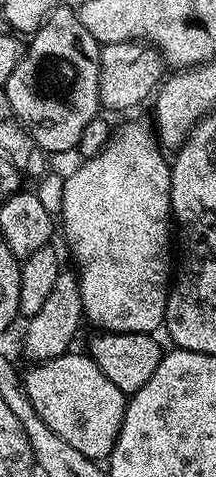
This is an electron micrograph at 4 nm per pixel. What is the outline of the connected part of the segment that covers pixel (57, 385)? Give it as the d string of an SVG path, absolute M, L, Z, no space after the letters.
M68 352L32 365L32 370L22 375L23 387L39 419L53 428L65 444L77 448L86 458L107 460L121 432L128 395L123 394L86 353L75 353Z

